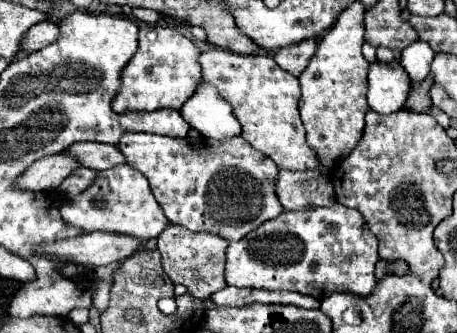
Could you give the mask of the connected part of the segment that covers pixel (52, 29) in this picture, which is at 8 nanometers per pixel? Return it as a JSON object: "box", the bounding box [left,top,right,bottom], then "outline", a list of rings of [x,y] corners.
{"box":[22,21,60,51],"outline":[[[42,21],[38,25],[34,25],[26,35],[24,35],[24,45],[22,45],[22,51],[40,51],[42,47],[54,43],[60,35],[60,27],[52,21]]]}

